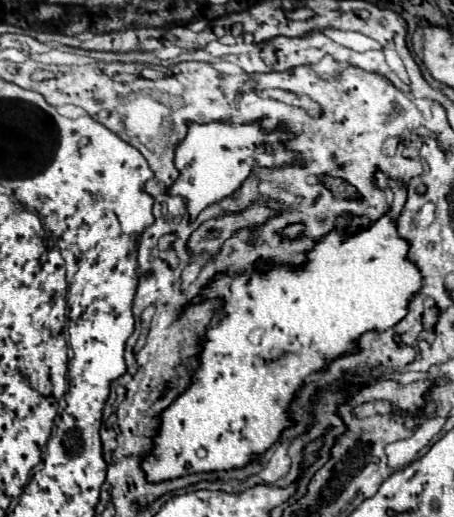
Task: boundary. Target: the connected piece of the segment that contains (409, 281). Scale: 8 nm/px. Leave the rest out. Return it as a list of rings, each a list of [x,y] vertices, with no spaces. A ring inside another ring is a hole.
[[[377,173],[375,179],[379,187],[391,187],[395,199],[389,213],[371,223],[369,229],[357,229],[353,235],[347,235],[343,229],[329,233],[315,245],[309,253],[309,261],[299,271],[273,267],[269,273],[247,273],[239,277],[217,275],[217,279],[203,289],[201,297],[195,299],[223,297],[227,315],[217,327],[207,331],[203,353],[199,355],[201,365],[191,379],[191,387],[161,415],[163,427],[155,437],[155,449],[143,461],[147,481],[157,483],[199,471],[227,471],[247,465],[255,455],[267,451],[279,439],[281,431],[291,425],[287,405],[305,377],[319,371],[331,357],[357,351],[353,341],[365,331],[387,331],[407,315],[407,303],[421,287],[421,275],[407,259],[409,245],[397,235],[395,227],[395,219],[405,205],[405,187],[399,181],[387,179],[383,173]],[[263,353],[273,353],[275,357],[265,359]]]

